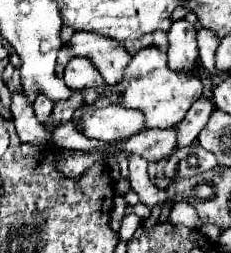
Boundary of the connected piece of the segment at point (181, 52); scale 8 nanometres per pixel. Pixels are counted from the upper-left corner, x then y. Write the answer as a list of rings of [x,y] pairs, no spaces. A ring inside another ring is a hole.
[[[175,21],[169,29],[169,51],[167,51],[167,65],[173,71],[199,71],[199,49],[197,49],[197,31],[187,21]]]

